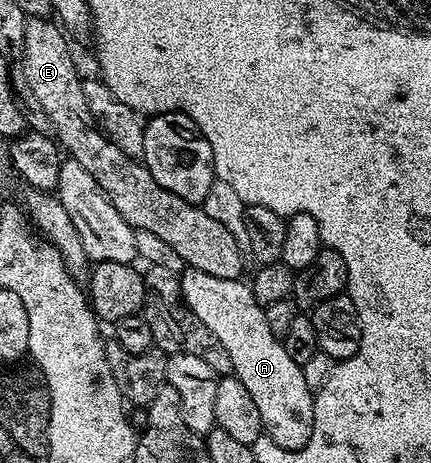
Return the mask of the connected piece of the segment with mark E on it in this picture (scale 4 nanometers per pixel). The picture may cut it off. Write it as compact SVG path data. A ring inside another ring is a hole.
M47 16L28 18L25 22L25 46L21 53L23 65L19 72L17 68L18 79L19 76L23 79L24 90L35 99L36 106L51 123L50 131L60 149L70 159L85 166L93 182L101 186L109 202L117 206L117 214L121 214L121 218L125 218L131 228L162 238L169 247L177 250L177 254L181 254L187 268L213 274L213 278L240 279L244 275L245 258L241 250L237 250L233 234L229 234L221 222L209 218L200 205L185 202L185 198L177 198L177 194L169 194L169 190L158 184L157 178L149 174L143 163L126 156L109 137L99 131L89 114L83 89L84 77L79 76L75 69L67 39L68 33L54 19Z

